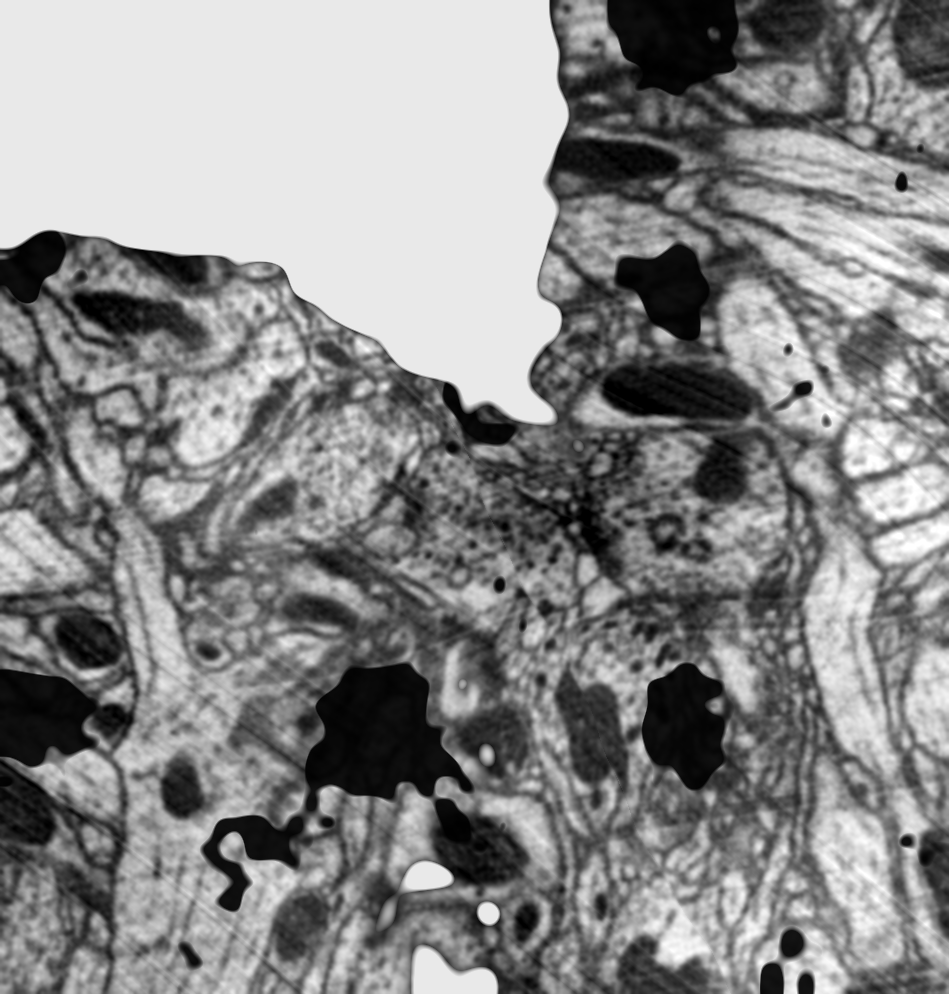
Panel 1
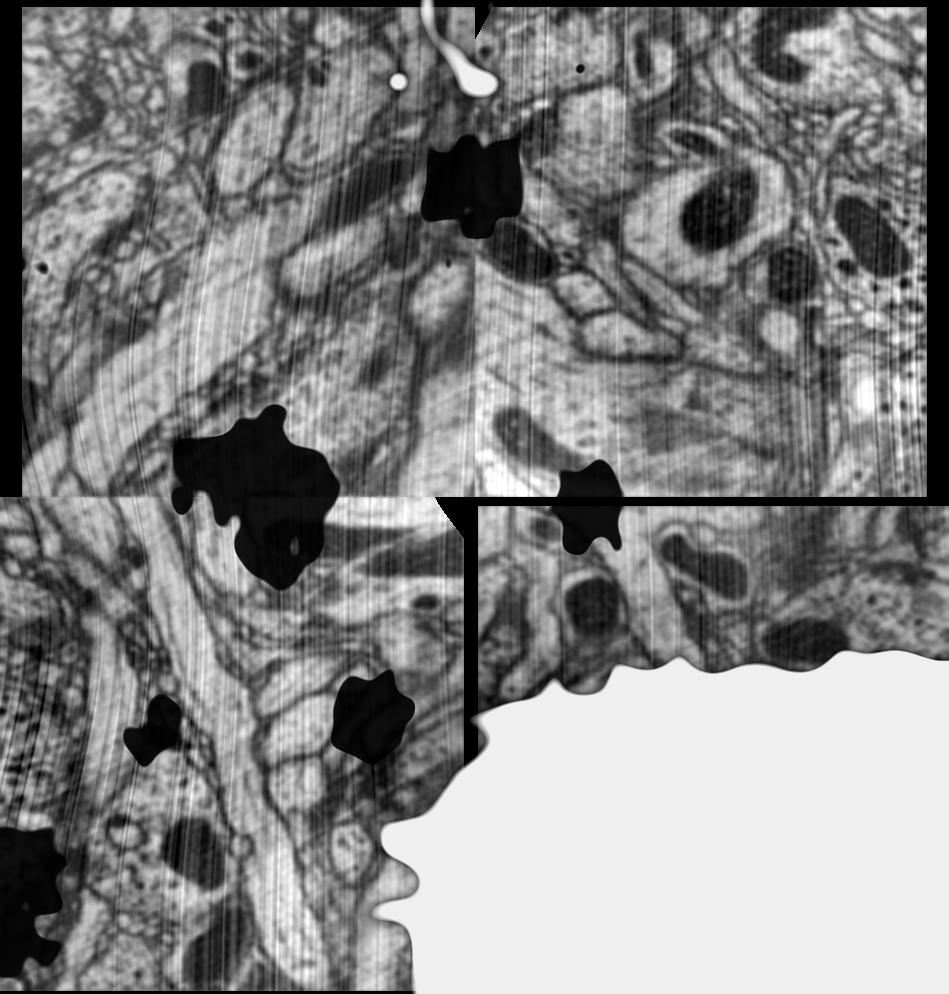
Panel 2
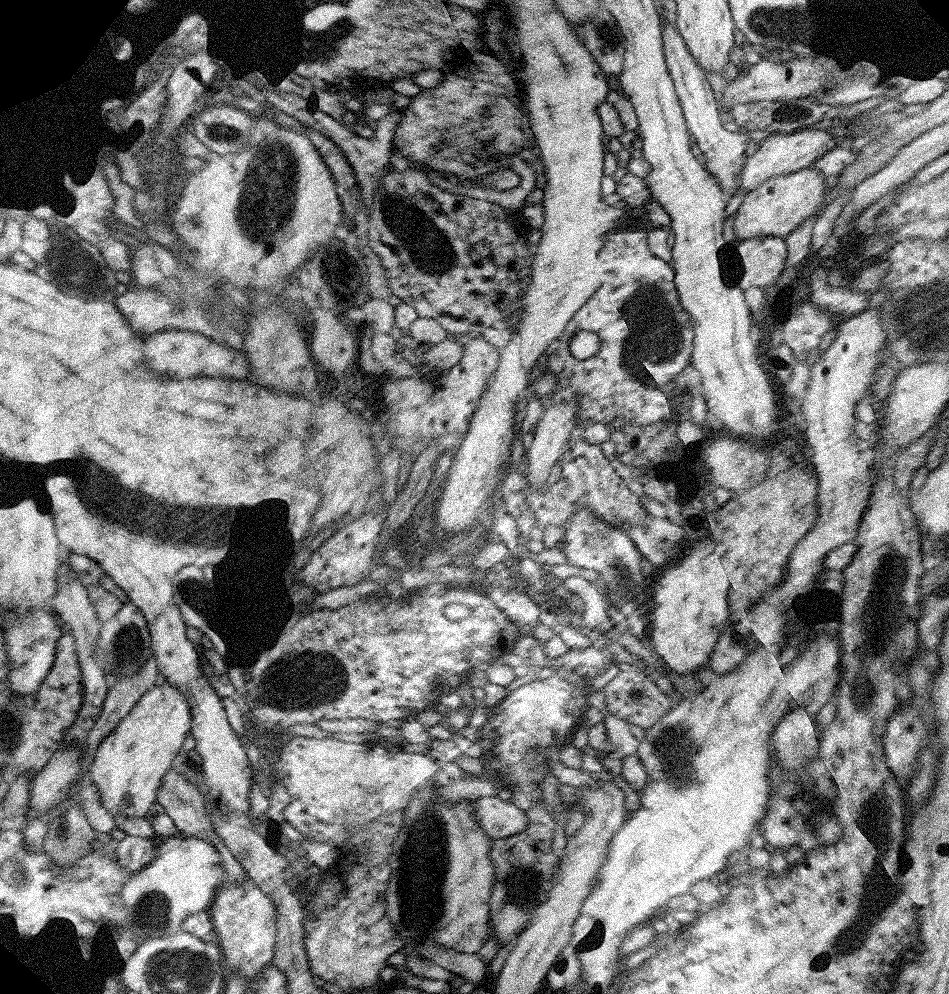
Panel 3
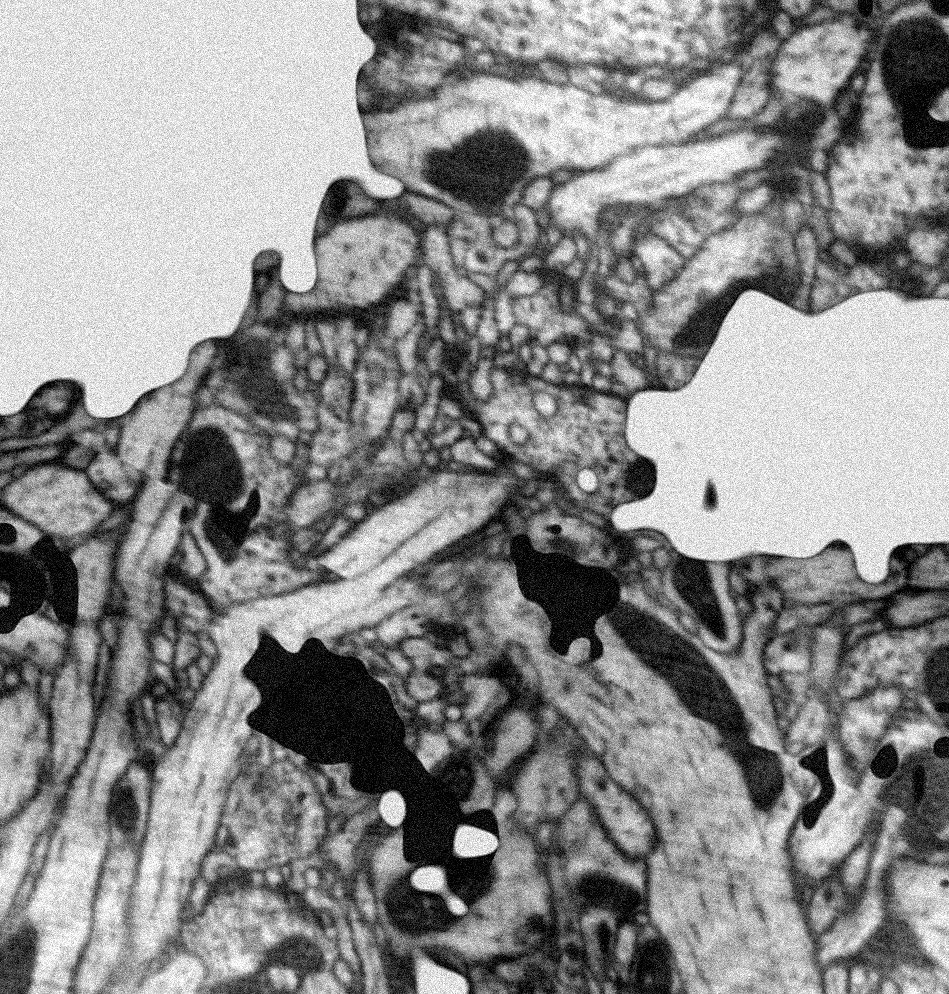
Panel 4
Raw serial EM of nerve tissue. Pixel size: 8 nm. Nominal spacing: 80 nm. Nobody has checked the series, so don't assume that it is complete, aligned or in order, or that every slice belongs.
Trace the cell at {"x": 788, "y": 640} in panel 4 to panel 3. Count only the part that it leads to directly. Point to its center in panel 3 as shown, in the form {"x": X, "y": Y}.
{"x": 124, "y": 643}

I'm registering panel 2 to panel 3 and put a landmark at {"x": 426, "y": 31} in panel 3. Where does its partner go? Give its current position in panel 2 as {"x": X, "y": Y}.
{"x": 891, "y": 53}

